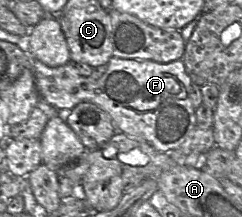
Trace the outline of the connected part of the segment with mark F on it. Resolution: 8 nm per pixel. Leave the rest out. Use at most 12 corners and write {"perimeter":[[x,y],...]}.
{"perimeter":[[31,57],[40,98],[92,102],[160,152],[198,127],[182,61],[112,57],[98,79]]}

